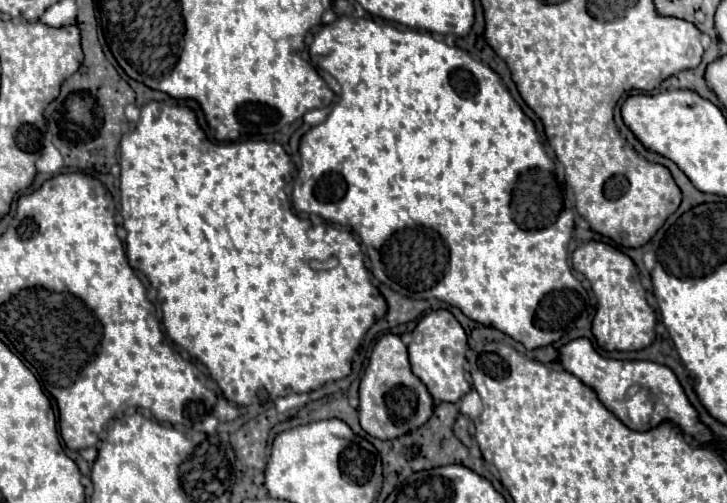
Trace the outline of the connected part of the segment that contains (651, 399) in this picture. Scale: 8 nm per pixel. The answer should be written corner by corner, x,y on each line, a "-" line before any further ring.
577,338
559,348
559,362
567,372
577,376
585,386
591,386
597,398
627,426
639,432
655,428
661,420
673,420
683,432
697,438
701,444
711,440
711,432
699,422
695,408
689,404
673,370
647,360
613,360
595,352
591,340

